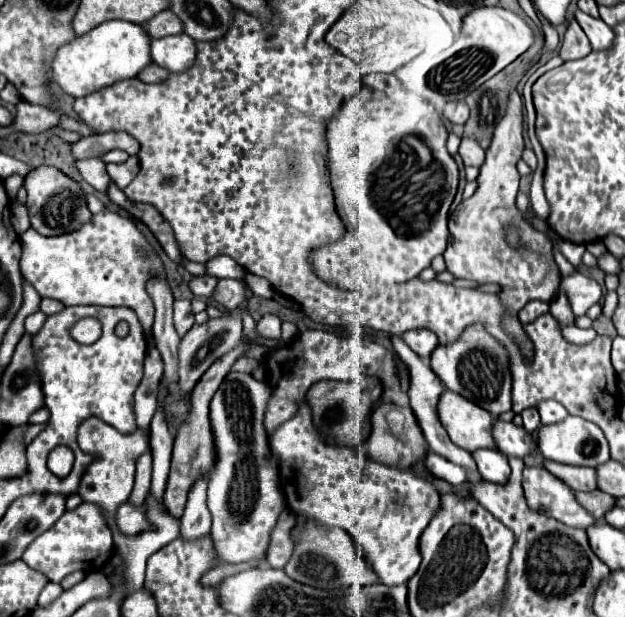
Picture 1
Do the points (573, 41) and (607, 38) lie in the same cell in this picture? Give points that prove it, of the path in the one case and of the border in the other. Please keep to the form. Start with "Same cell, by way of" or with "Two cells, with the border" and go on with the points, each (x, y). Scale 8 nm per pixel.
Two cells, with the border (574, 20), (578, 23), (578, 26), (581, 27), (581, 29), (583, 29), (584, 34), (587, 36), (588, 42), (591, 44), (592, 50)

